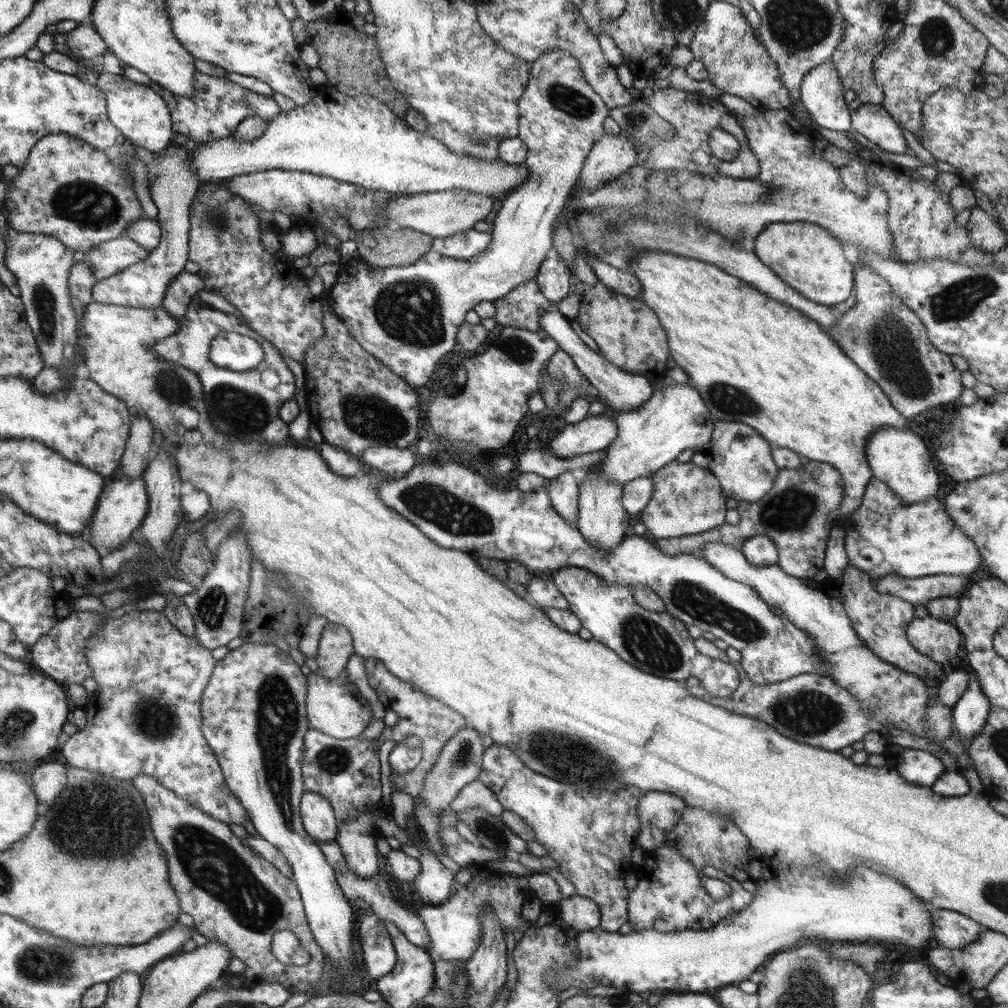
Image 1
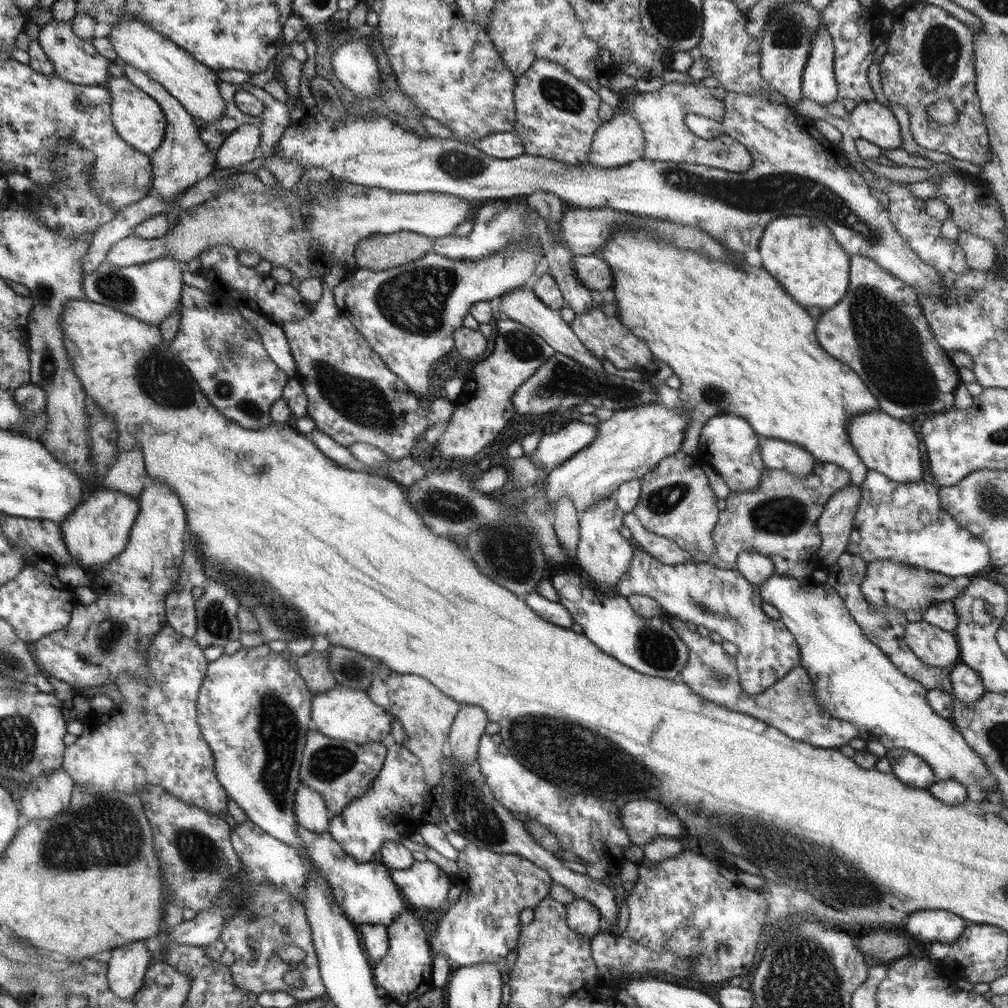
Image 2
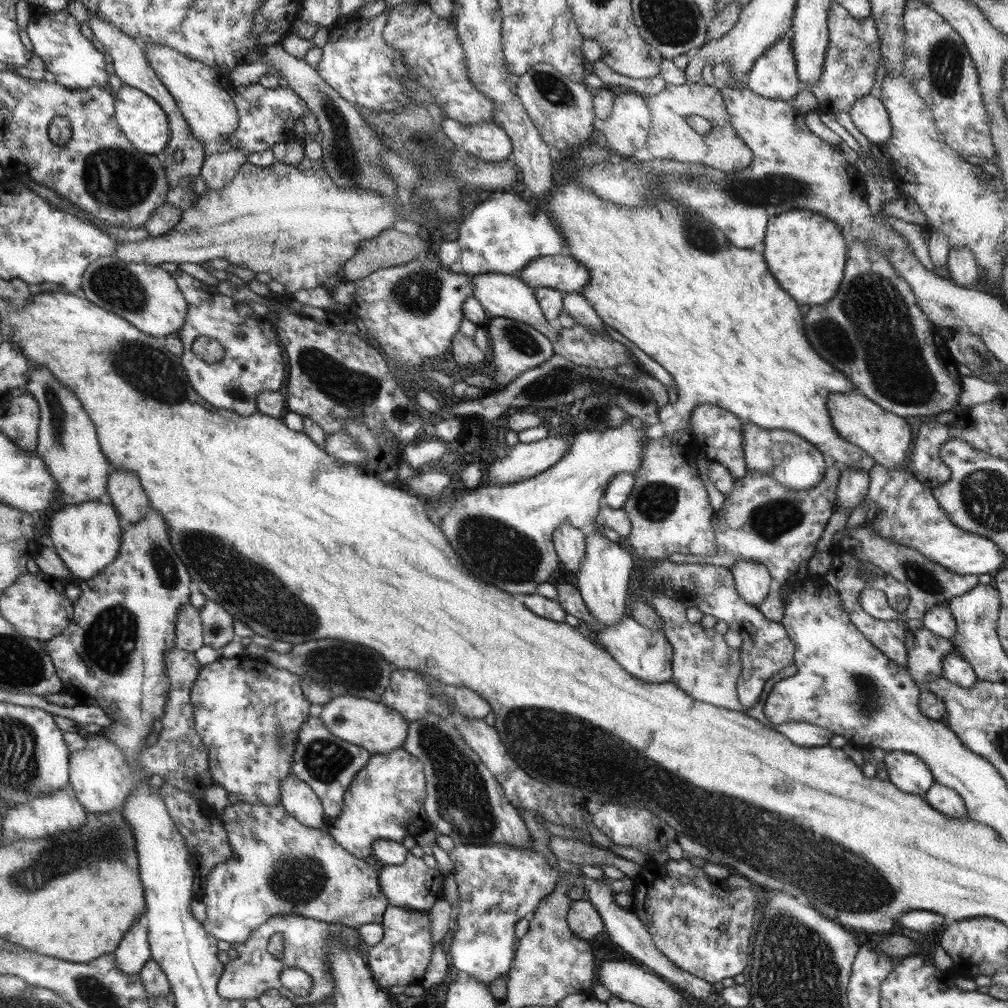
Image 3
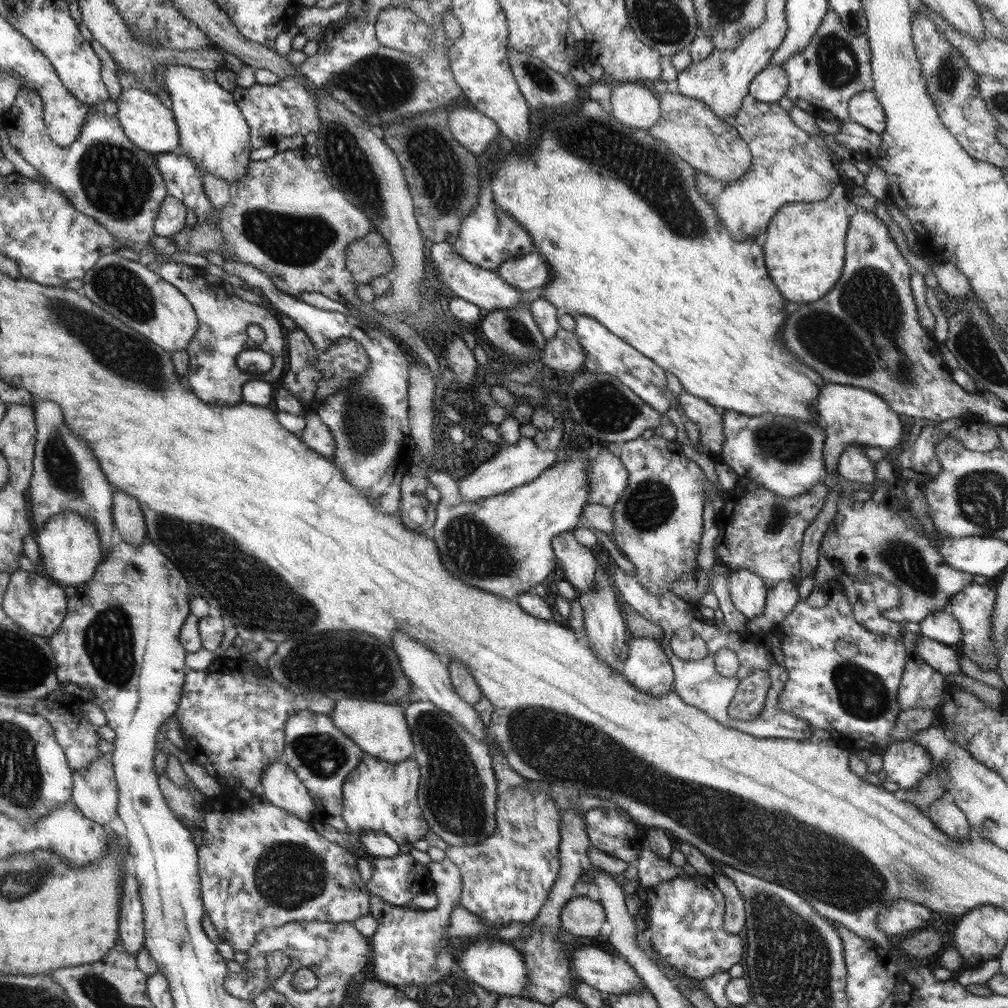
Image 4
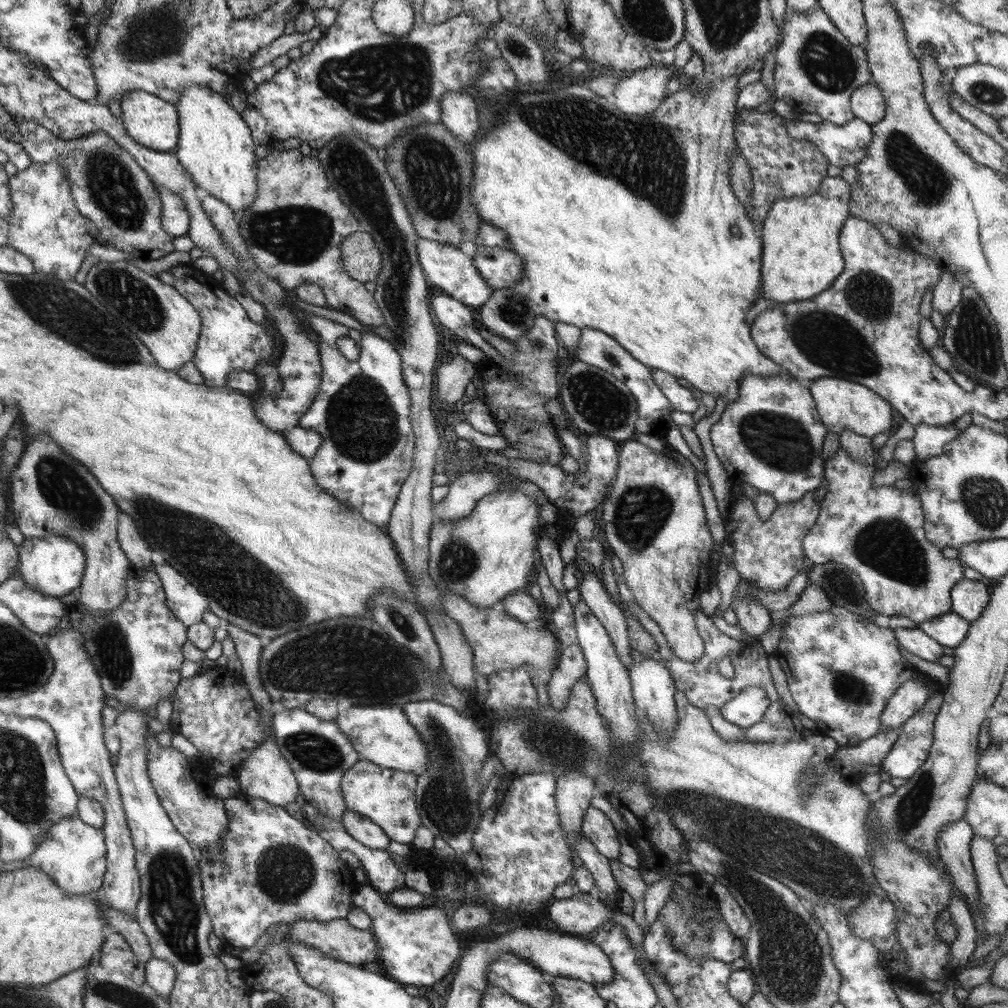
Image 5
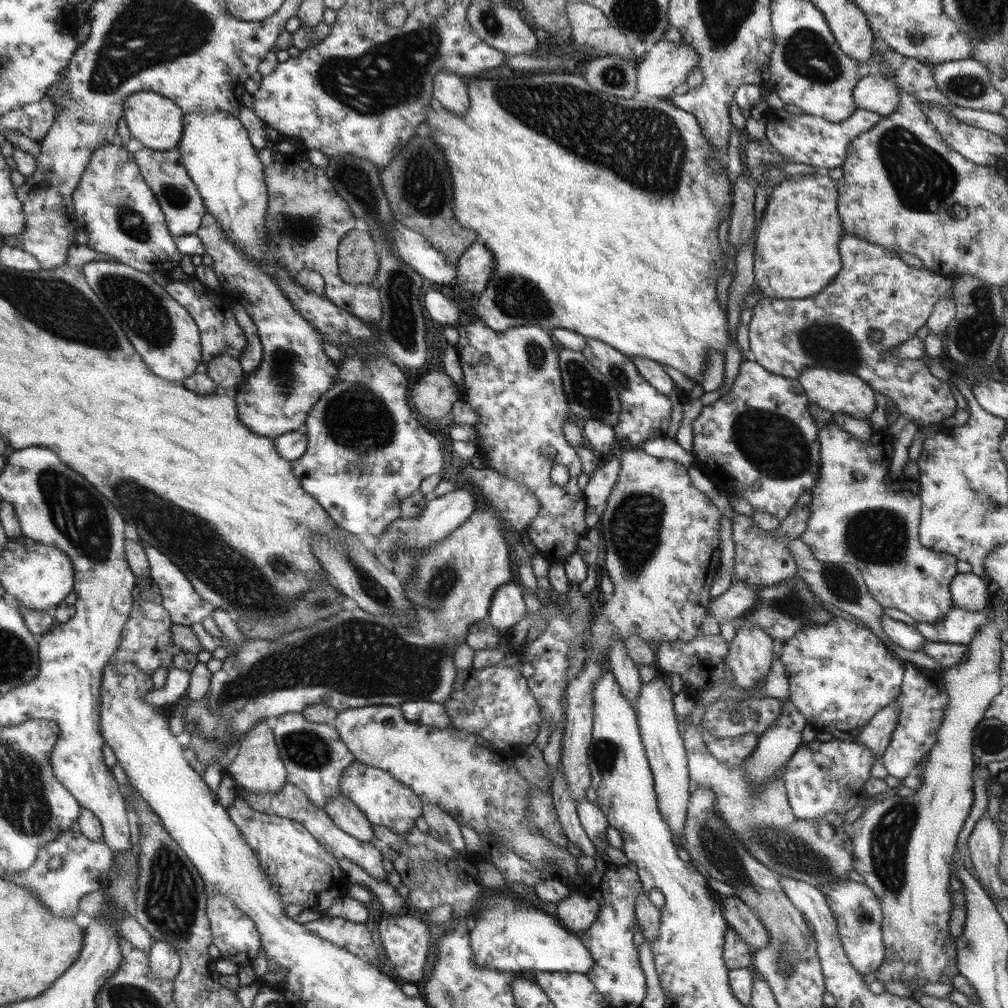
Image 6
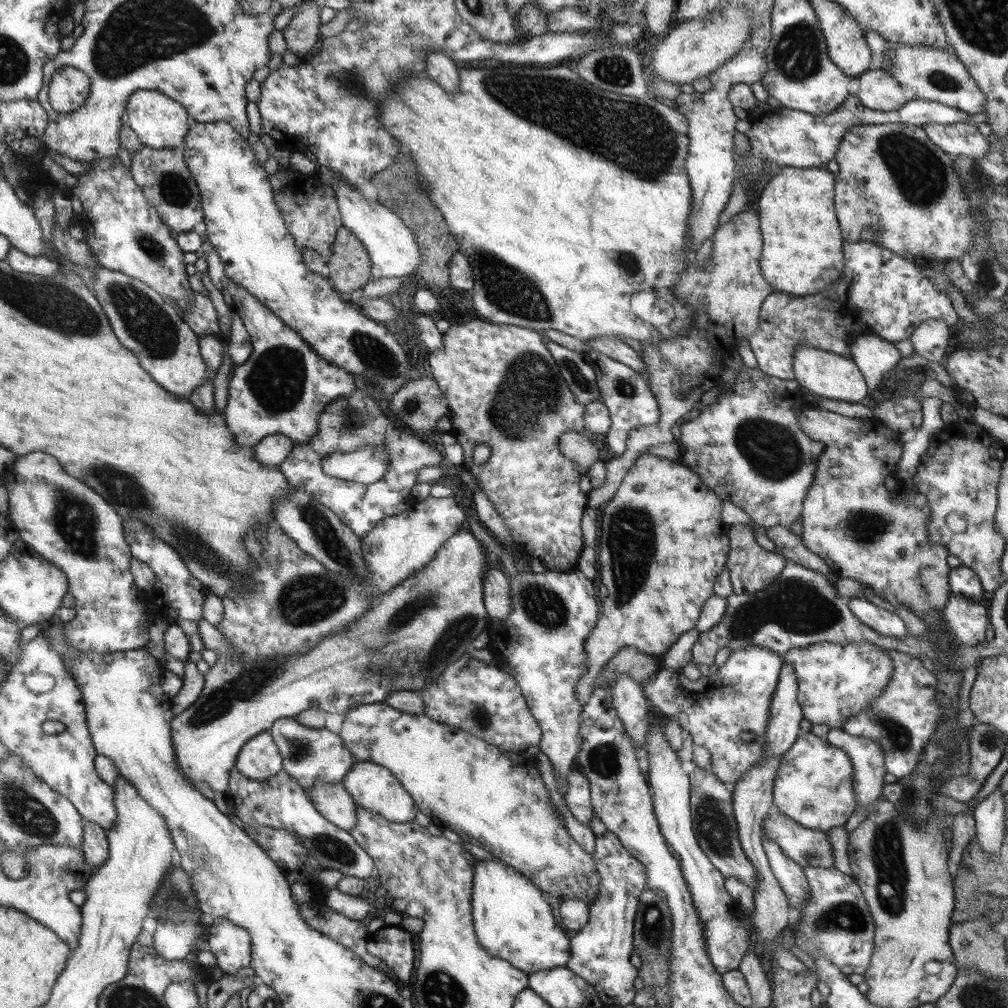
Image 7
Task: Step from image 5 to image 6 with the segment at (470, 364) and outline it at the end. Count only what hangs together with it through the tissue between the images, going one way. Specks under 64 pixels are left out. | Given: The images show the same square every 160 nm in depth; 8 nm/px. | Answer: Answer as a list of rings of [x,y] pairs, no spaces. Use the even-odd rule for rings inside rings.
[[[430,371],[414,379],[412,392],[410,392],[411,406],[416,408],[420,416],[426,422],[439,422],[453,407],[453,404],[460,400],[459,388],[445,371]]]

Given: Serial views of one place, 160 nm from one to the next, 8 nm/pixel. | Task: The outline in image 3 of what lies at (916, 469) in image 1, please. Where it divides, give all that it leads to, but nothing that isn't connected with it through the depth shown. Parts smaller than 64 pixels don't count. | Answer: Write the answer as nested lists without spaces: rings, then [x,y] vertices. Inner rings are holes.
[[[857,391],[832,394],[827,398],[827,409],[840,438],[864,449],[878,464],[883,464],[886,468],[900,470],[904,466],[912,446],[912,428],[904,417],[884,410]]]

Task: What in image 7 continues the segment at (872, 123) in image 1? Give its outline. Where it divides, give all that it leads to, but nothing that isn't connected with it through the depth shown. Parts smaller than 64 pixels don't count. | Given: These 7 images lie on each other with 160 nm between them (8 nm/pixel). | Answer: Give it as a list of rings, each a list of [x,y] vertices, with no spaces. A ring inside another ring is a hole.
[[[870,68],[858,76],[860,89],[856,95],[866,108],[890,112],[898,110],[910,99],[907,91],[889,73]]]

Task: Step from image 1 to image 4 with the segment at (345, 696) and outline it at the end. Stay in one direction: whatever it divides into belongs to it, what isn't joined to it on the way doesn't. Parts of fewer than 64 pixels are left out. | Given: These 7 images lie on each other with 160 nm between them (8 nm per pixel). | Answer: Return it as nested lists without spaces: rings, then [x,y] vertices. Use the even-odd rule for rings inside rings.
[[[366,700],[335,701],[335,708],[329,714],[342,732],[350,737],[367,755],[388,763],[402,763],[414,756],[414,735],[407,723],[406,714],[399,704],[378,703]]]

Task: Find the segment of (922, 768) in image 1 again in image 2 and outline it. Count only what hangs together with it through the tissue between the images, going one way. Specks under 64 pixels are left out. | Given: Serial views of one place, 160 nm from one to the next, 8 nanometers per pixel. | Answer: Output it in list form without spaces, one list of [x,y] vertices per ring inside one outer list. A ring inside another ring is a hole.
[[[888,749],[885,758],[890,762],[891,774],[906,786],[928,789],[931,784],[938,781],[932,768],[914,752]]]

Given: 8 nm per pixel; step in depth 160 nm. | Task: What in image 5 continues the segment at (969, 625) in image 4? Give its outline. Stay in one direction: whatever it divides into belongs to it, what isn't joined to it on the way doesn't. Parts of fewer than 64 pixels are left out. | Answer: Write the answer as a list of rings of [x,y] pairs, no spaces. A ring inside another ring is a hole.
[[[963,578],[951,590],[952,613],[972,622],[979,619],[990,598],[987,582]]]

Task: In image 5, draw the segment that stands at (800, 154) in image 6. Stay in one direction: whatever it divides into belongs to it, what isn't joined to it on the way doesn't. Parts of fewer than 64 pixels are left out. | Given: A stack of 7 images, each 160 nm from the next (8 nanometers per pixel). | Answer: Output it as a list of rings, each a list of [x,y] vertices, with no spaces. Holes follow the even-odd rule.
[[[856,116],[842,126],[828,121],[812,123],[785,119],[785,127],[786,132],[794,140],[809,140],[820,149],[820,152],[828,159],[829,164],[840,167],[848,166],[848,164],[854,166],[861,158],[864,158],[865,148],[869,145],[873,135],[872,125]]]

